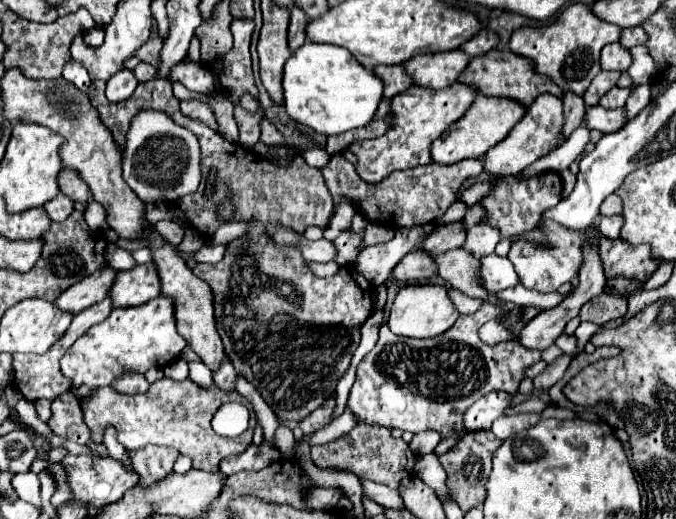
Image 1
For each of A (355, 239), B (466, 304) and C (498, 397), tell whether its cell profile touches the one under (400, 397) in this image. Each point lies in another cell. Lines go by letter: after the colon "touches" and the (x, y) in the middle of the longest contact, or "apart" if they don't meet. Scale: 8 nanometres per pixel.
A: apart
B: touches (474, 311)
C: touches (477, 400)

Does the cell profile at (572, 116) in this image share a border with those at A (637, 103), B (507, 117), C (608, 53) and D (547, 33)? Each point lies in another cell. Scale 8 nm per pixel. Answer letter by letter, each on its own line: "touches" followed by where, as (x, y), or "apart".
A: apart
B: apart
C: apart
D: touches (573, 93)

